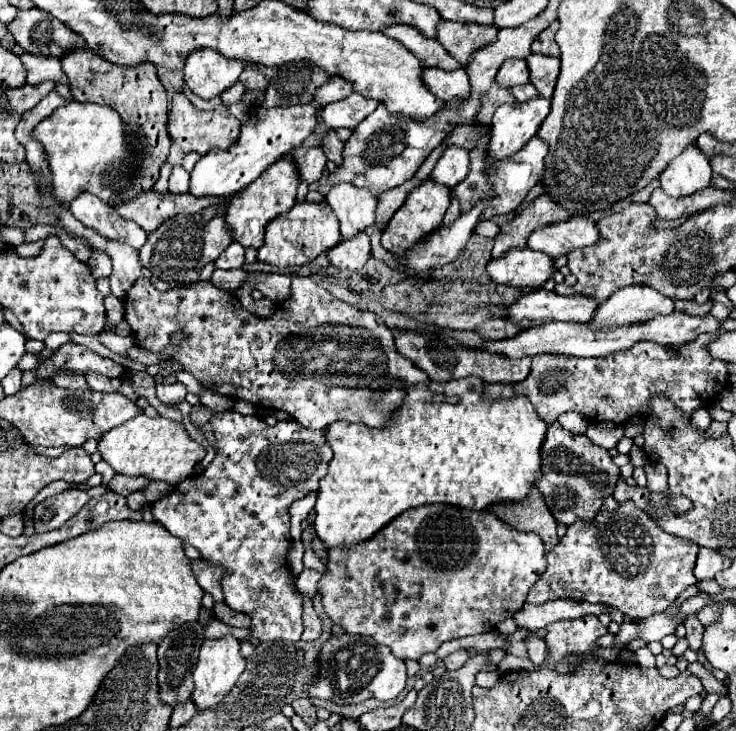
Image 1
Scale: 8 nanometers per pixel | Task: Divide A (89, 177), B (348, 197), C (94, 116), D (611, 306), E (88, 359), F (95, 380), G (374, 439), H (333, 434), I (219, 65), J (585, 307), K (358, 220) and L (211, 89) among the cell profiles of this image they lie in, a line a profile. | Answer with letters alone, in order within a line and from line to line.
A C
B K
D
E
F
G H
I L
J

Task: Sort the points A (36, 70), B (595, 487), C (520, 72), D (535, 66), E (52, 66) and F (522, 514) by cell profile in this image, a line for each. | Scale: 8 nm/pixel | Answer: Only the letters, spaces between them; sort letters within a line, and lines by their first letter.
A E
B
C
D
F

